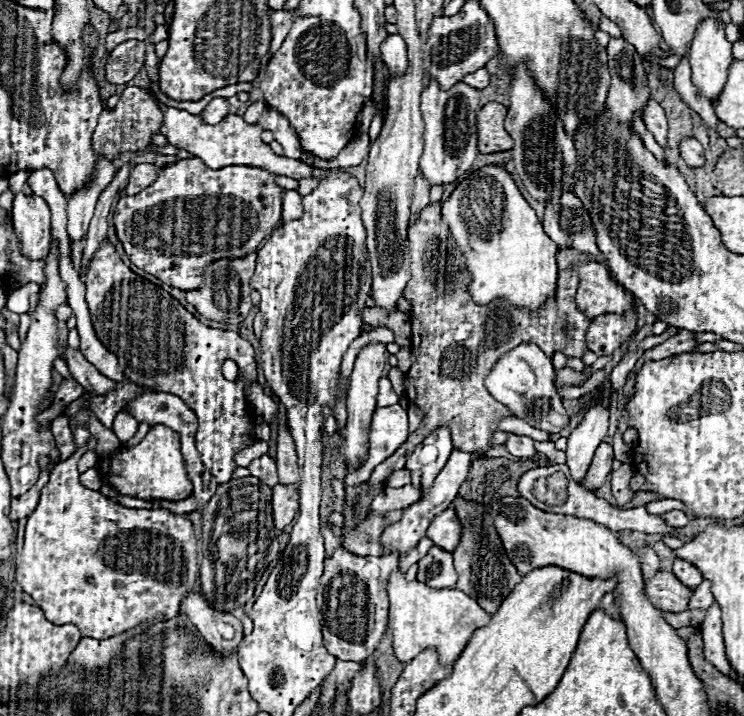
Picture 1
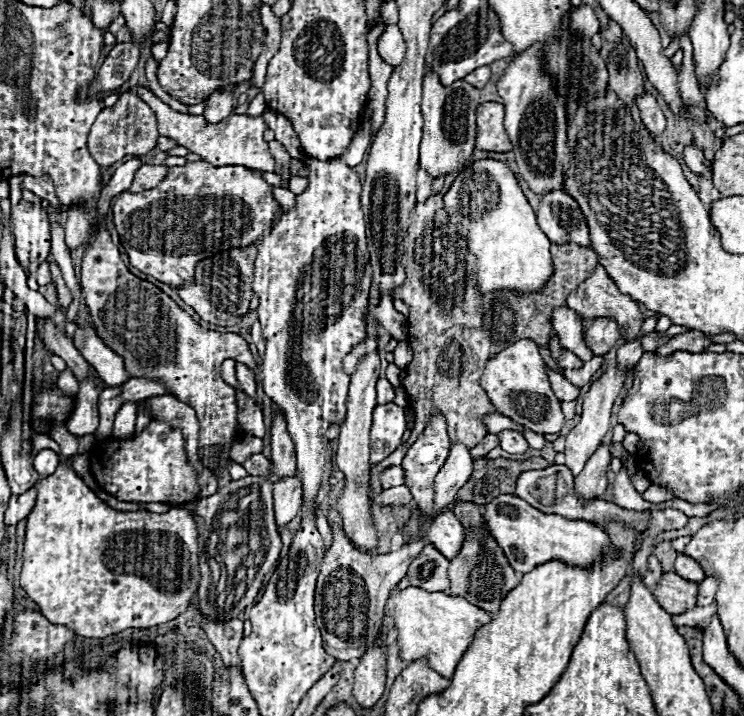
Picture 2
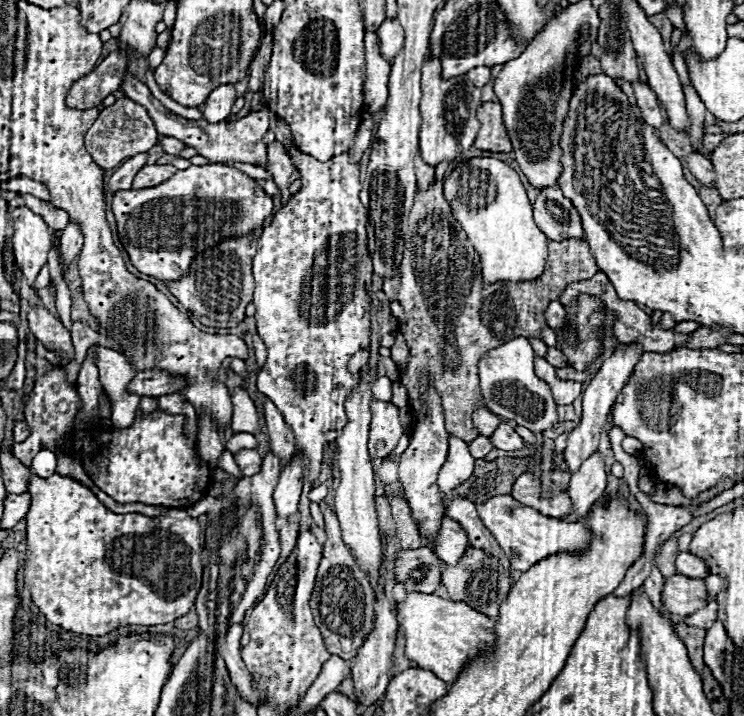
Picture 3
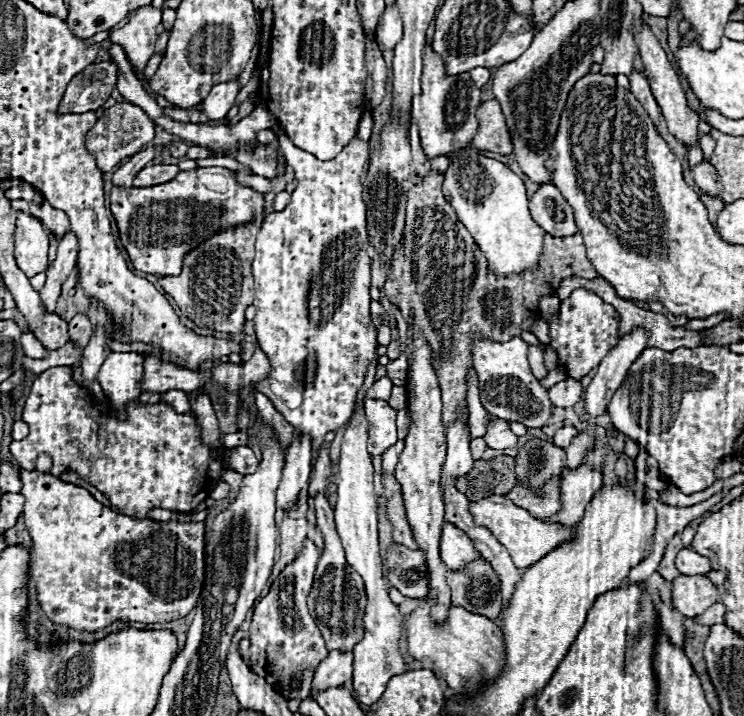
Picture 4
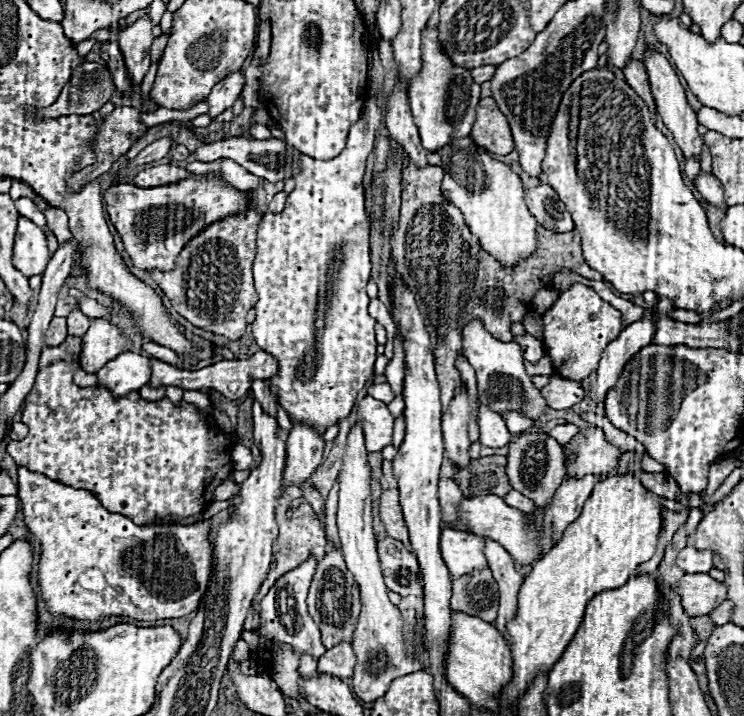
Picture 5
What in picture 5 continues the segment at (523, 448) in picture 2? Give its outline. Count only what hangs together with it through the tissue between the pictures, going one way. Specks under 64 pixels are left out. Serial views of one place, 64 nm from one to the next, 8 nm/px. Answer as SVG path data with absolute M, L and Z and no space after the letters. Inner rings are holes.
M480 404L478 408L478 430L482 446L502 448L512 442L512 434L508 432L502 416L484 404Z

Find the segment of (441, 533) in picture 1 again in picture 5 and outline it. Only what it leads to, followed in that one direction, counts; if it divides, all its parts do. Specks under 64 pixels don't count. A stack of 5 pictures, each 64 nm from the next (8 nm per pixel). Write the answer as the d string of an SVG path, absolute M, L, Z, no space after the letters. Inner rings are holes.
M444 528L440 550L452 578L488 568L488 560L484 556L484 538L480 536L472 536L468 532L452 532L450 528Z

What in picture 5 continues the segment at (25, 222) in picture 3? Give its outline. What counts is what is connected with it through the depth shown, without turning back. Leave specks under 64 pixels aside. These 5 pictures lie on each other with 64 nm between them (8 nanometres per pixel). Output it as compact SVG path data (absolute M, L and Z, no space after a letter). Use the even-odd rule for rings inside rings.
M20 216L14 242L14 268L26 278L32 278L44 272L48 260L50 250L46 248L44 232L34 222Z

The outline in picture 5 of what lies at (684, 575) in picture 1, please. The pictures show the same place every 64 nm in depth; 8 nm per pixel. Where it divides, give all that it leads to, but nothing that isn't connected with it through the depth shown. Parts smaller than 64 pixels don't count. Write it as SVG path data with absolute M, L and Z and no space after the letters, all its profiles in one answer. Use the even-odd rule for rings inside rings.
M686 546L678 554L678 566L686 574L704 574L712 568L712 552L710 550L696 550L694 546Z

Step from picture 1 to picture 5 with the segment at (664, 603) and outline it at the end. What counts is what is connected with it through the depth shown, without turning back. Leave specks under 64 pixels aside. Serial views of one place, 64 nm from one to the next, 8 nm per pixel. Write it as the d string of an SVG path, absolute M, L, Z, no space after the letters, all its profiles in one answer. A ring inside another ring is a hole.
M684 574L678 584L682 608L690 616L704 616L716 610L728 596L728 588L708 574Z

